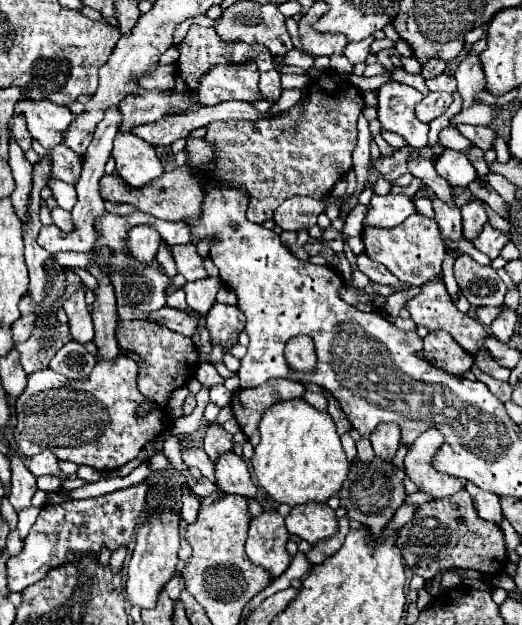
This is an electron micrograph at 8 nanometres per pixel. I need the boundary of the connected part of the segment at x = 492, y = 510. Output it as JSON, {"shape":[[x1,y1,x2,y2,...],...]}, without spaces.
{"shape":[[466,482,466,490,472,496,474,506,476,506,476,512,478,512,478,516,482,520,488,520,488,522,494,522,494,524,500,524,502,522,502,510,498,506,498,496,494,492,480,490,472,482]]}

